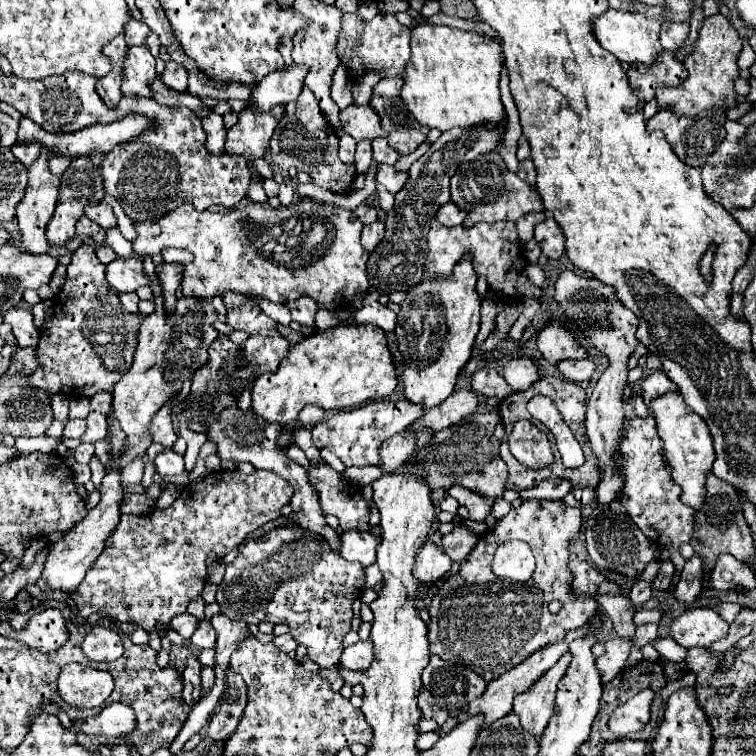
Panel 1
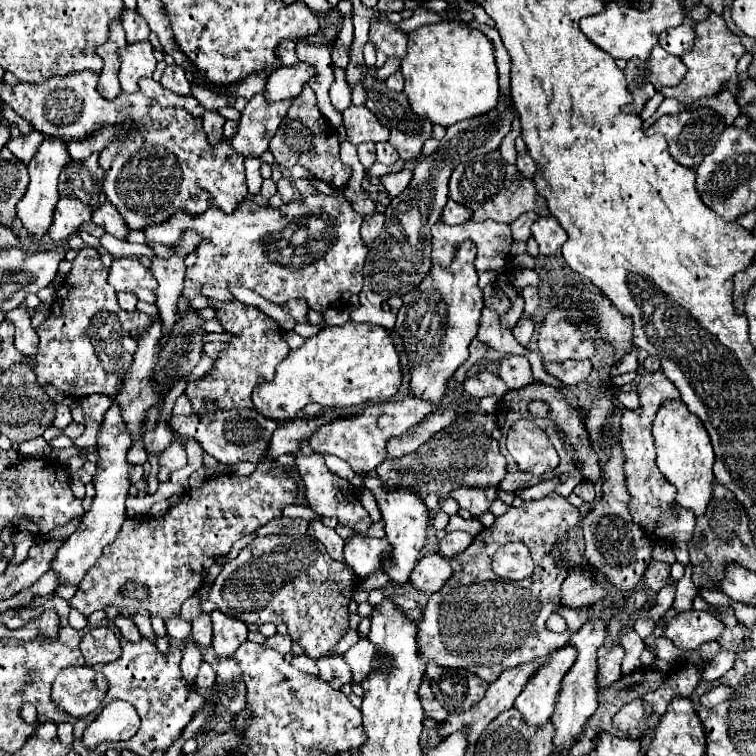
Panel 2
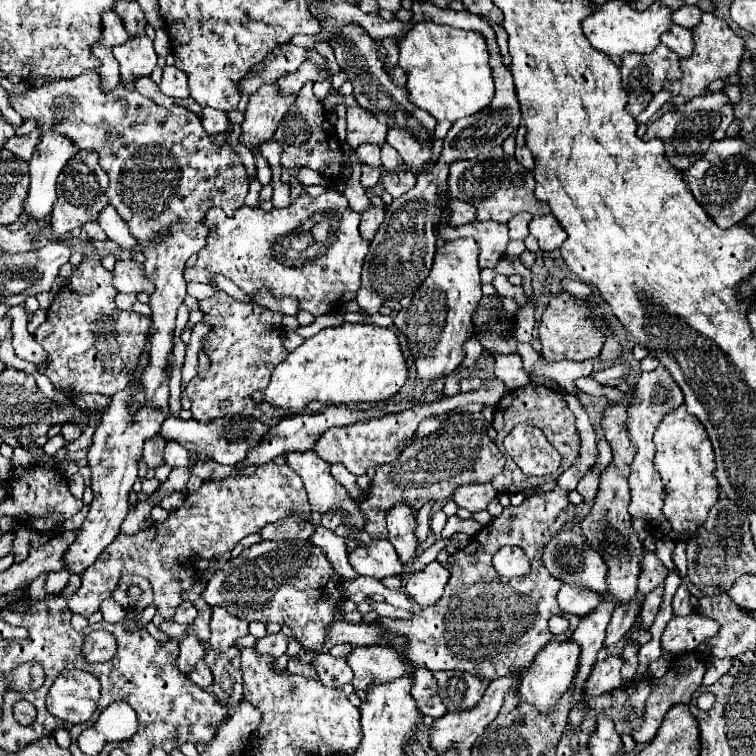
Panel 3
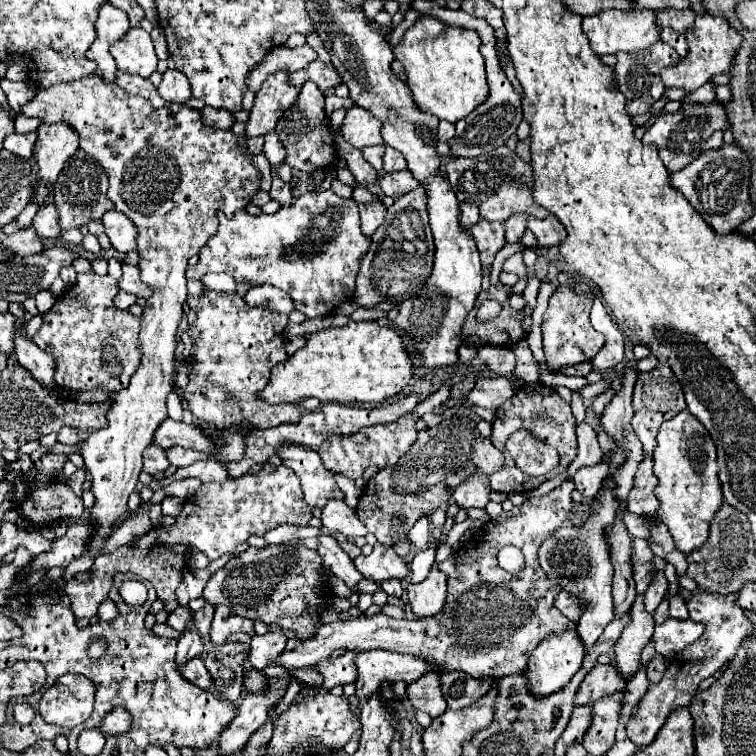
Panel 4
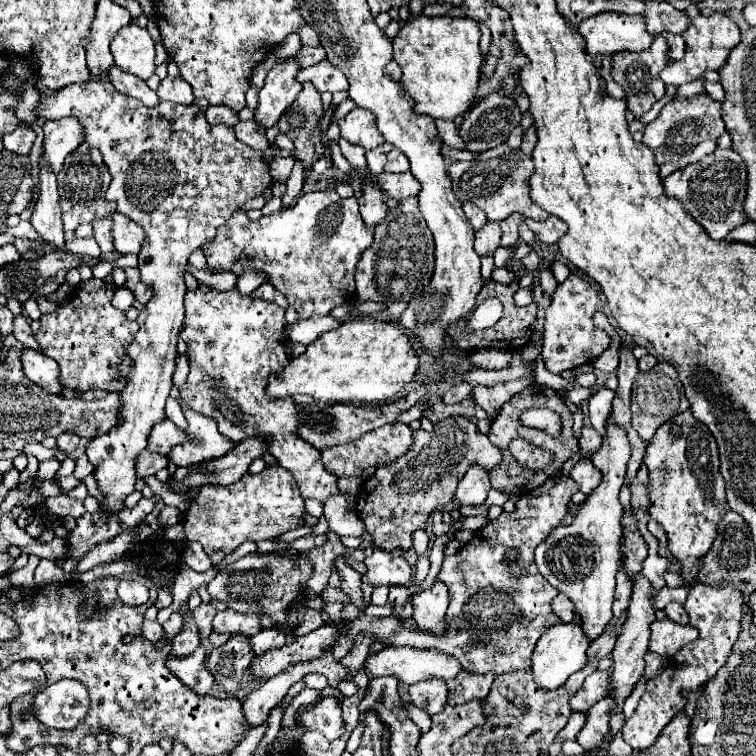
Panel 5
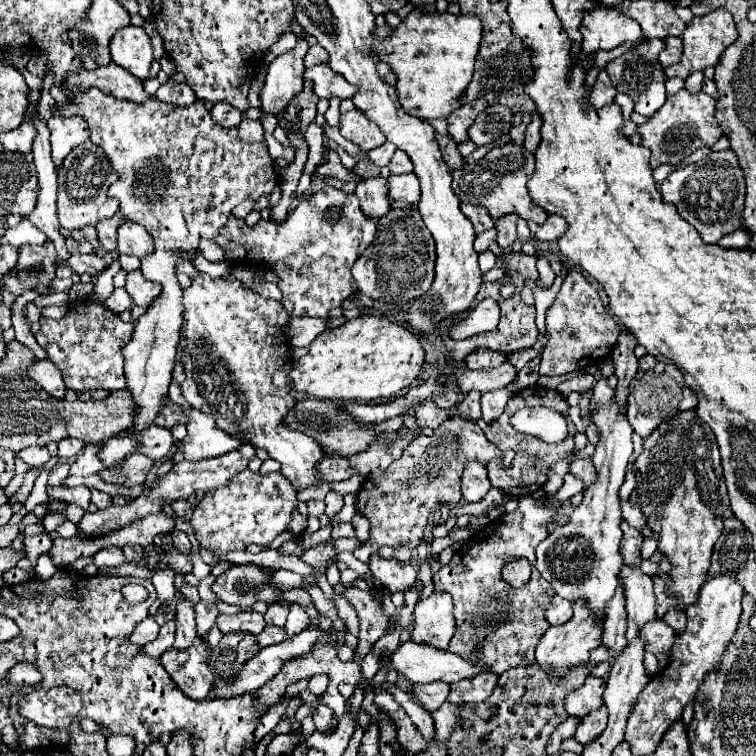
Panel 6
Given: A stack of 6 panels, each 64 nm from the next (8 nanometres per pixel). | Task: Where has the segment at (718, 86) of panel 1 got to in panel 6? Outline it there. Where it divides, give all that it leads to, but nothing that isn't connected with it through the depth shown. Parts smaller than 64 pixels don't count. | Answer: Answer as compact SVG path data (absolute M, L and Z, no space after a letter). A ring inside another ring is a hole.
M712 10L706 16L694 16L686 24L686 30L682 34L682 42L684 42L682 58L680 58L680 62L670 64L664 70L666 78L674 78L674 76L688 78L696 70L704 70L708 66L714 66L716 60L720 58L720 54L724 52L724 48L728 48L728 44L732 44L732 40L736 40L736 24L734 24L732 14L728 10Z

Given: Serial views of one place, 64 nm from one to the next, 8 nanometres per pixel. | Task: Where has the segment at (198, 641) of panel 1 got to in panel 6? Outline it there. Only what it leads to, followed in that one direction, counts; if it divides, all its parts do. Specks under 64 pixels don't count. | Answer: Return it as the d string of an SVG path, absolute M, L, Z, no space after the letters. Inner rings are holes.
M198 602L196 604L196 626L198 626L198 636L204 638L204 634L214 626L218 618L218 608L214 602Z

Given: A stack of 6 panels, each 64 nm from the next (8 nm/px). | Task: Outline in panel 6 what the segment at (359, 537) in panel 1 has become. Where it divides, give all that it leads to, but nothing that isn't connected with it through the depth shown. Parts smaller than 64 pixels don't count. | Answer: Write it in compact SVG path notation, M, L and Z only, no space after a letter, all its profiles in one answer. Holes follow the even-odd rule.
M376 554L370 560L370 572L372 576L384 584L384 588L388 588L390 594L394 592L406 592L408 588L416 586L416 570L412 568L410 562L400 562L400 560L384 560L378 558Z

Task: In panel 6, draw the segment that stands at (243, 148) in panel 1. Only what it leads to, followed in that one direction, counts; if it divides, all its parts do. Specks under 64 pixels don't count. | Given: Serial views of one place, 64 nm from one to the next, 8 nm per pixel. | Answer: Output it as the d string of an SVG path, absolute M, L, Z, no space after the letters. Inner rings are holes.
M298 36L298 44L294 50L288 50L286 54L280 54L270 62L266 84L260 92L264 112L282 112L286 104L302 90L302 74L306 70L302 58L306 50L308 42L304 40L304 36Z

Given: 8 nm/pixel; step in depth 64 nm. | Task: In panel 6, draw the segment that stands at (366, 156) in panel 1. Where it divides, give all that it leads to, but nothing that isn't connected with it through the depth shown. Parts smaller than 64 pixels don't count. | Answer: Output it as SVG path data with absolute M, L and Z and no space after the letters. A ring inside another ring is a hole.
M386 142L386 144L382 144L382 146L378 146L376 150L372 150L372 152L368 152L368 158L378 166L378 168L384 168L390 160L392 160L392 156L394 156L394 152L396 152L396 146L392 146L390 142Z

